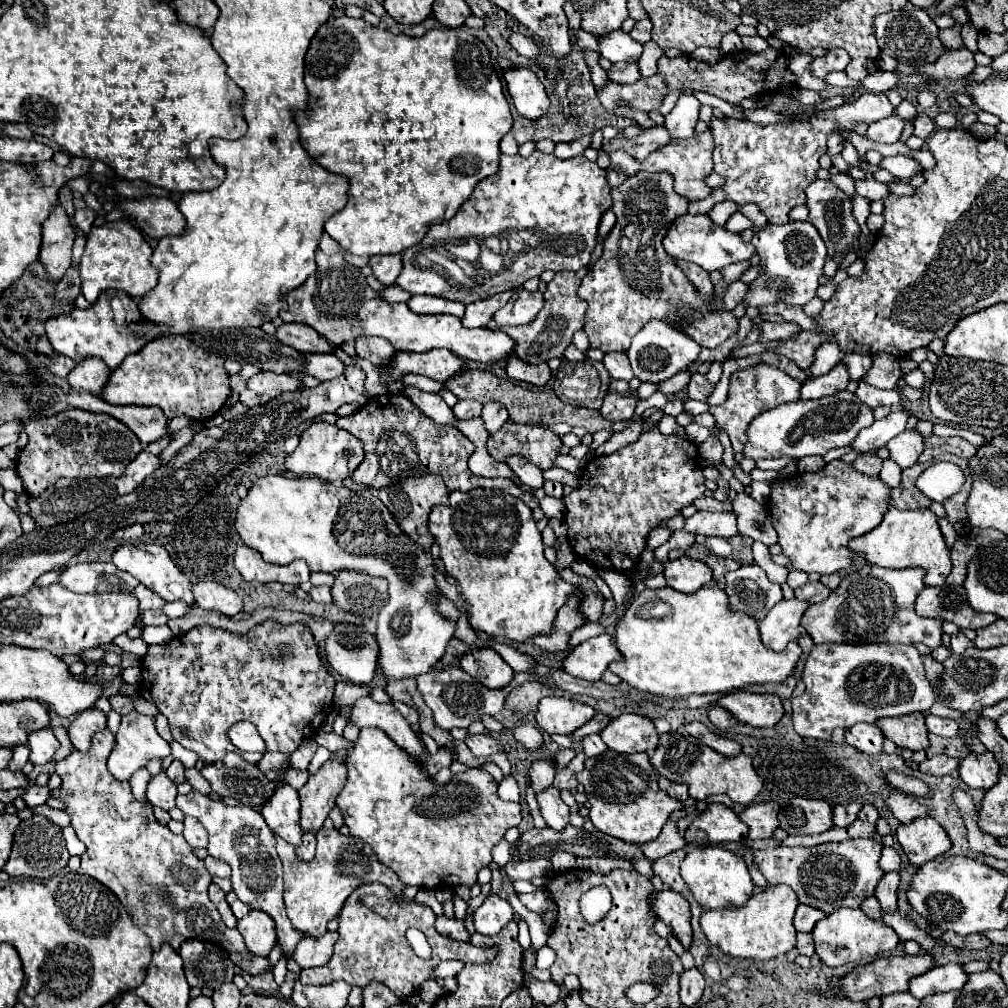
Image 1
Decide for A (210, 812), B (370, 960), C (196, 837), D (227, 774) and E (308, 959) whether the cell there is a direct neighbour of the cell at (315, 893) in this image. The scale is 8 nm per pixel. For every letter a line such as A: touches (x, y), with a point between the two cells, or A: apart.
A: touches (287, 915)
B: touches (369, 883)
C: apart
D: apart
E: touches (316, 936)

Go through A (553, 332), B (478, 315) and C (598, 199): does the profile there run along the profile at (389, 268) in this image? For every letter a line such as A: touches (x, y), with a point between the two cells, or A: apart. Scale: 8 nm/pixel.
A: apart
B: apart
C: touches (401, 269)

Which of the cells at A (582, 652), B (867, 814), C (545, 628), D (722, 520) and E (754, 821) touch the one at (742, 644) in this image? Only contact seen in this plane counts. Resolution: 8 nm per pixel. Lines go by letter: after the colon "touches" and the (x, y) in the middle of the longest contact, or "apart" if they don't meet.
A: touches (618, 653)
B: apart
C: apart
D: apart
E: apart

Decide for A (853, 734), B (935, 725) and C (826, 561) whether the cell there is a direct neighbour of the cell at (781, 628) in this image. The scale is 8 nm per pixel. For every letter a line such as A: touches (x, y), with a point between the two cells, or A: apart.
A: apart
B: apart
C: apart

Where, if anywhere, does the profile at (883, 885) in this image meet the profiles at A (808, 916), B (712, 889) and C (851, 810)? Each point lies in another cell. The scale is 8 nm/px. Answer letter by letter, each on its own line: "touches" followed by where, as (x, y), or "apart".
A: apart
B: apart
C: apart

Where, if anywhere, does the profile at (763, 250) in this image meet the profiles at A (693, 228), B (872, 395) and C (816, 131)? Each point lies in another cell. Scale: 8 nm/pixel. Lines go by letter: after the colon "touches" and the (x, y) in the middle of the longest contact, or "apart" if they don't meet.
A: touches (754, 247)
B: apart
C: touches (778, 224)

